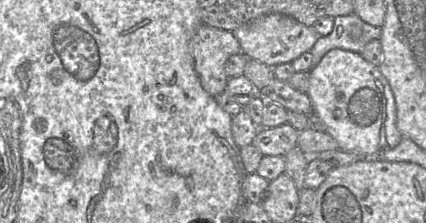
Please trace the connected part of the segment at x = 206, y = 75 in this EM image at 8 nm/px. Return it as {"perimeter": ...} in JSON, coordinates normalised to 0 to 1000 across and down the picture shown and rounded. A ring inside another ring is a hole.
{"perimeter":[[[472,103],[448,188],[448,238],[477,399],[502,439],[516,430],[538,354],[528,287],[540,251],[566,238],[559,175],[540,139]]]}

